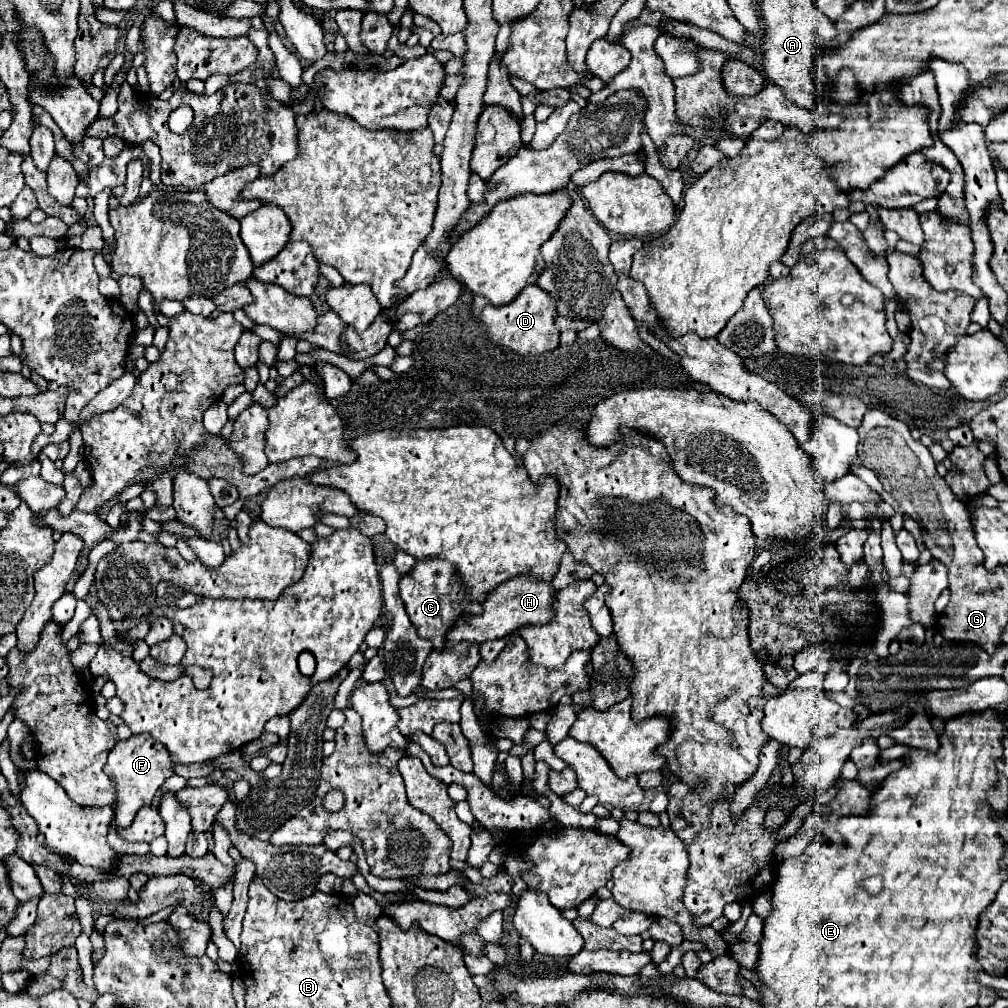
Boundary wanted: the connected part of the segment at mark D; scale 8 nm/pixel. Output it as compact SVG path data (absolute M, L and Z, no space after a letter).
M527 286L511 304L507 306L491 306L487 298L473 296L473 314L481 328L489 334L489 340L495 346L509 348L521 356L543 354L547 350L555 350L559 346L559 330L555 326L557 310L553 298L541 290L539 286Z

